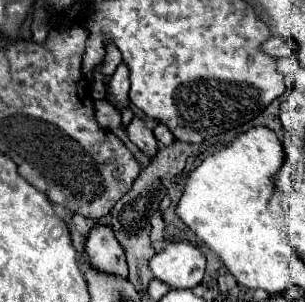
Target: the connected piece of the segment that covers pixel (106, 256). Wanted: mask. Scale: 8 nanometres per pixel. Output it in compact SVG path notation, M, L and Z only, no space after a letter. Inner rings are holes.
M95 225L91 229L85 243L85 253L87 253L87 261L95 271L127 279L127 263L123 249L119 247L109 227Z

